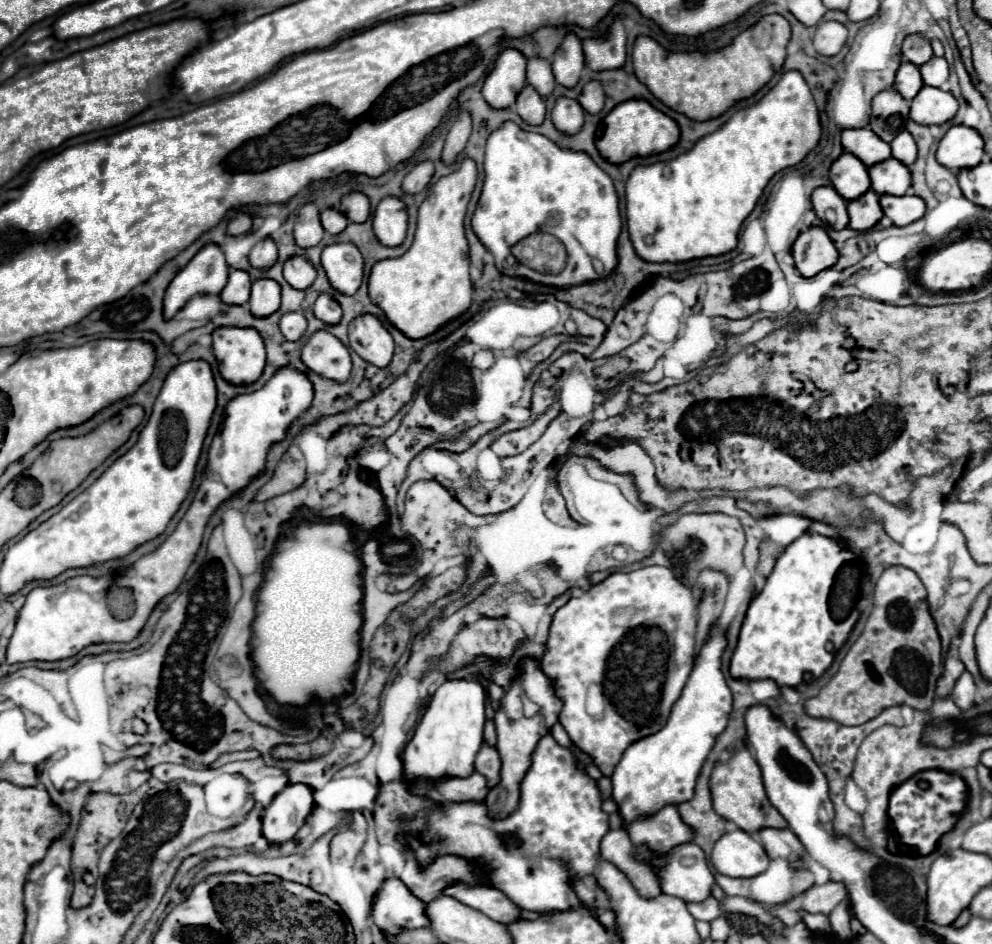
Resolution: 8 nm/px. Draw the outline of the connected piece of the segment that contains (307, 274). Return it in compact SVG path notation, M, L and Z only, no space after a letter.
M290 257L284 263L284 279L294 287L294 289L308 289L312 281L316 279L316 269L306 257Z

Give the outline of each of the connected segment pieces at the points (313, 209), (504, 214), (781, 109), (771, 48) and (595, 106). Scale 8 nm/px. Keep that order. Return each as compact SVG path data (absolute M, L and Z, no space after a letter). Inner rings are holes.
M306 203L300 209L296 225L294 225L296 243L300 247L312 247L312 245L320 243L322 235L324 235L324 229L322 229L322 223L320 223L320 211L314 203Z
M504 121L486 141L484 173L482 197L472 217L472 229L484 247L492 251L500 273L564 287L604 277L604 273L616 267L616 241L622 229L618 195L612 179L586 151L562 149L540 133L524 131L514 121ZM536 231L556 235L564 243L568 265L560 275L532 273L512 255L512 247Z
M784 71L780 81L758 103L736 111L720 129L698 139L690 151L670 161L636 165L626 181L626 219L636 253L652 263L676 263L732 251L742 221L754 209L768 181L778 171L800 163L816 147L820 133L818 109L802 73Z
M764 15L760 17L750 29L738 33L730 45L726 45L724 49L718 51L708 51L708 53L670 53L666 51L658 41L654 41L652 37L638 37L634 43L634 51L632 51L632 63L634 63L634 71L636 77L668 107L672 107L678 113L688 115L690 119L696 121L706 121L706 119L714 119L718 115L722 115L728 107L732 107L738 99L746 99L750 95L754 95L758 89L764 87L764 83L770 81L770 77L774 75L774 71L778 71L784 63L786 57L786 45L790 41L790 23L778 15Z
M588 81L584 85L578 101L588 113L600 113L600 109L604 107L604 89L602 89L600 81Z

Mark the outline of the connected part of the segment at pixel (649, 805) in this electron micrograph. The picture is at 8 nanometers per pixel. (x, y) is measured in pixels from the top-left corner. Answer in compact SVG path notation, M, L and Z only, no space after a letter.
M712 625L694 659L682 695L670 709L666 725L658 733L634 741L624 751L624 757L612 773L612 797L618 803L624 823L632 821L632 817L640 817L640 813L648 813L648 809L656 809L656 805L664 805L664 801L676 805L692 797L702 763L714 747L716 737L726 729L732 711L732 691L722 675L722 653L726 645L726 631L720 625Z

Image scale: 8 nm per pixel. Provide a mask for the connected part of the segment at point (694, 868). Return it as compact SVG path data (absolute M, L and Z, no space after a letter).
M682 843L672 847L666 853L654 853L648 845L638 845L634 849L634 859L656 867L656 877L660 881L660 889L662 893L674 895L674 897L684 897L684 901L694 903L694 901L704 901L710 893L712 893L712 885L714 885L714 875L708 869L704 851L698 845L692 843Z

